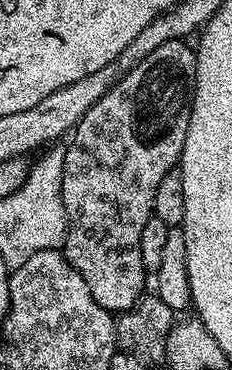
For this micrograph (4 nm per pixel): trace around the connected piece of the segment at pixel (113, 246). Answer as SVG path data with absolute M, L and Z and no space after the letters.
M185 40L164 43L118 78L118 82L78 120L69 138L70 145L65 146L62 180L66 208L64 252L68 263L80 271L80 279L88 283L92 299L112 315L132 308L144 296L145 289L142 288L148 274L140 259L140 231L144 231L144 223L154 215L152 199L160 179L175 172L182 159L198 62L195 50L186 45L189 44Z

